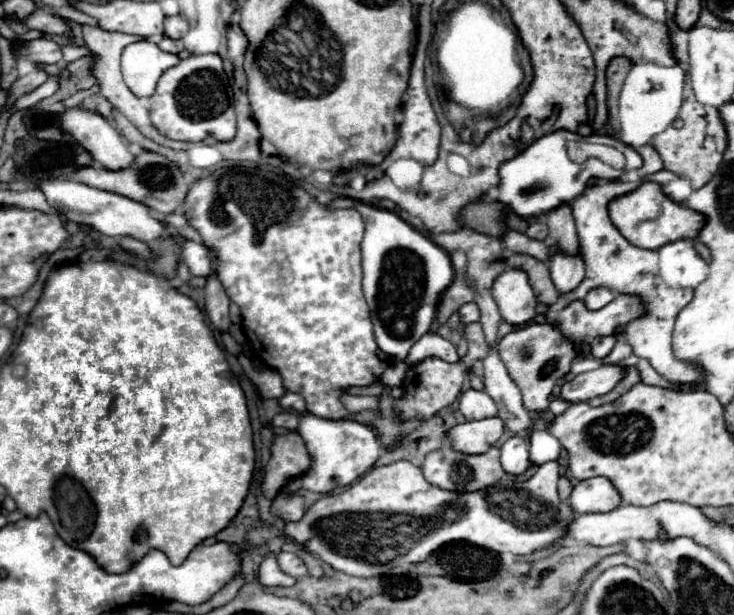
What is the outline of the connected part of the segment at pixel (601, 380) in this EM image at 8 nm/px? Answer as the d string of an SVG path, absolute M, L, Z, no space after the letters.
M602 365L600 369L582 373L582 375L574 377L572 381L566 381L562 385L560 397L564 401L570 401L570 403L588 401L592 397L604 395L610 389L614 389L614 385L622 377L624 377L624 367L622 365Z

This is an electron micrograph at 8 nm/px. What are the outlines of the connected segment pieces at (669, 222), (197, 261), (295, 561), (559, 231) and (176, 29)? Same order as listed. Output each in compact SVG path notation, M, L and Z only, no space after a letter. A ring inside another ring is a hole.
M644 181L640 183L640 187L636 187L636 191L624 193L616 199L612 199L612 203L608 203L608 215L610 221L614 223L614 227L636 247L642 249L658 249L666 243L678 241L678 239L694 239L700 231L700 227L704 225L704 215L688 209L686 205L674 203L670 201L658 183L650 183Z
M184 241L182 243L182 255L184 255L184 263L188 265L188 269L194 277L208 277L212 273L210 251L202 243Z
M280 553L278 555L278 565L280 565L280 569L284 571L284 573L288 573L288 575L292 575L292 577L304 577L308 571L306 571L306 565L304 565L304 561L298 557L298 555L294 555L294 553Z
M564 203L558 209L550 211L546 221L548 221L550 237L554 239L558 251L562 251L566 255L578 255L580 245L578 245L578 235L576 235L576 225L572 219L570 205Z
M182 15L168 17L164 21L164 35L170 37L170 39L182 39L188 33L188 29L190 29L190 25Z

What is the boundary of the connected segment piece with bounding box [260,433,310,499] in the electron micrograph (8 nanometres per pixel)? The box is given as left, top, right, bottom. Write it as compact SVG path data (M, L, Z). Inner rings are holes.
M298 433L276 437L272 445L272 457L266 465L264 481L260 485L262 495L266 499L274 499L292 477L300 477L308 467L310 455Z

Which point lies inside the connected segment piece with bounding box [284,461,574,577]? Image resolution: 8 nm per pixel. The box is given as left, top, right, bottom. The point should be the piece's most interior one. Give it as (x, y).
(392, 516)

